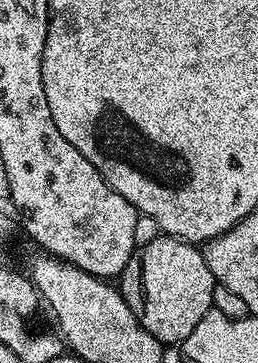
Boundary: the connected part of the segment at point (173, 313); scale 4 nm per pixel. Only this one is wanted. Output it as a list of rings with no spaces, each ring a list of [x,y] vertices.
[[[159,235],[152,239],[152,243],[137,246],[120,274],[121,281],[120,292],[132,315],[136,315],[144,331],[148,331],[166,347],[181,346],[182,341],[188,339],[188,335],[192,335],[196,323],[200,323],[200,319],[204,319],[204,315],[210,312],[214,303],[216,282],[212,271],[208,271],[205,252],[197,244],[182,241],[179,237]]]

